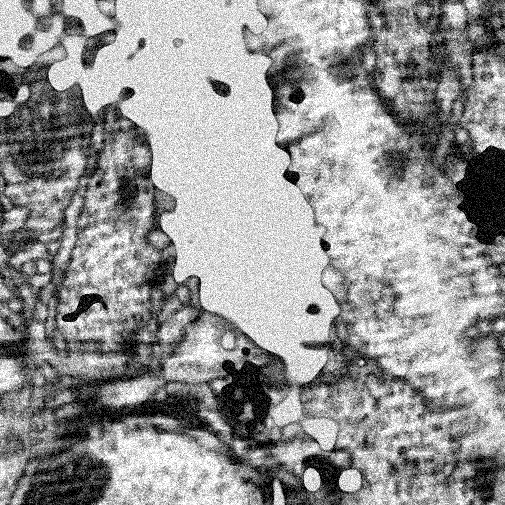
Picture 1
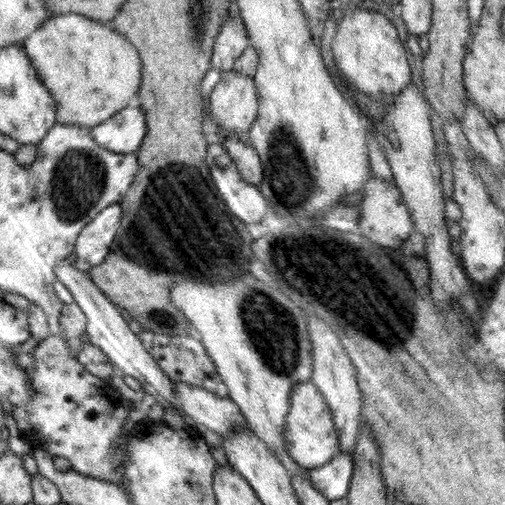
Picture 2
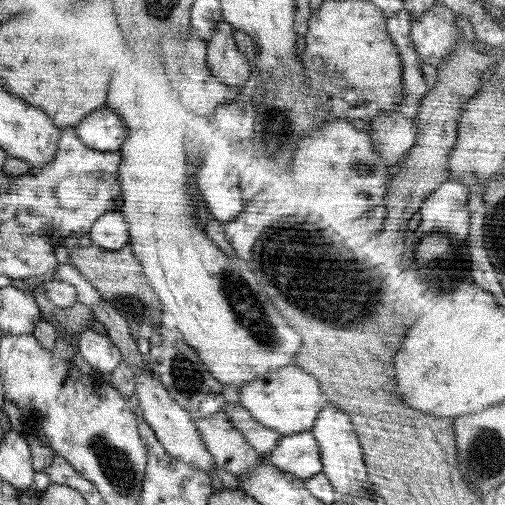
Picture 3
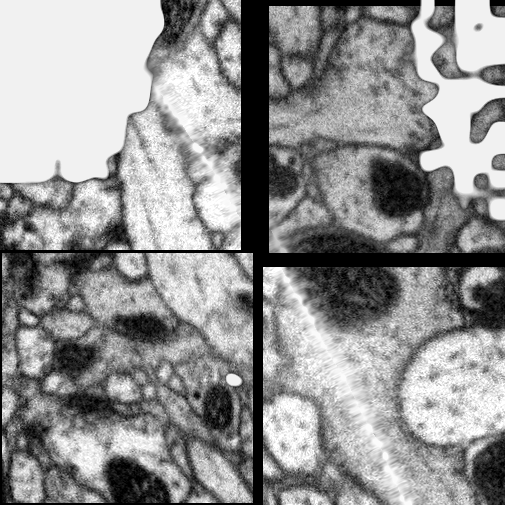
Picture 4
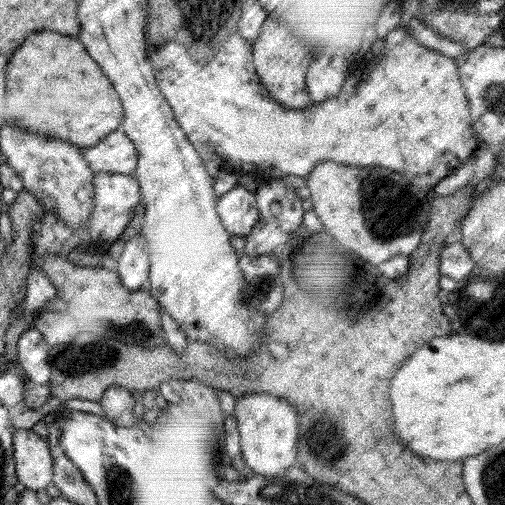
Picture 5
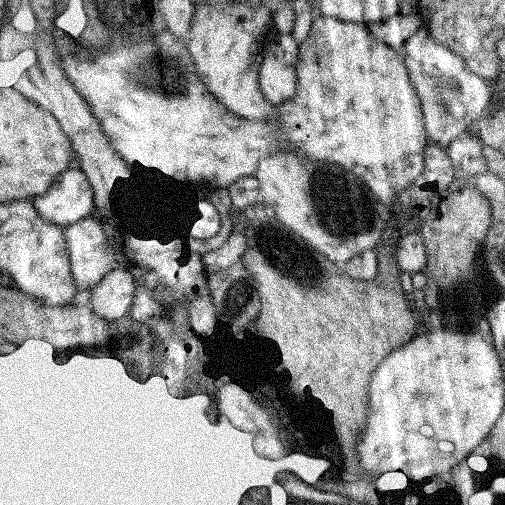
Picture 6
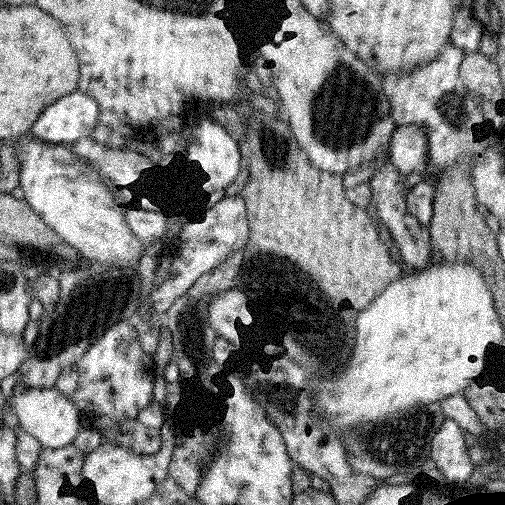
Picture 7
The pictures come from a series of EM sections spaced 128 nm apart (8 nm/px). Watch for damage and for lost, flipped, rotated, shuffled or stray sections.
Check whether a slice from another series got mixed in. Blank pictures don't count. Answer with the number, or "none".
1

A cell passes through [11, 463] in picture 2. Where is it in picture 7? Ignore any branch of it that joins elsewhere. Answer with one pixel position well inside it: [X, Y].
[53, 419]

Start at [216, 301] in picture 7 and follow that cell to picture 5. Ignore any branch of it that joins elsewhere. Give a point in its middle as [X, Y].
[267, 434]

